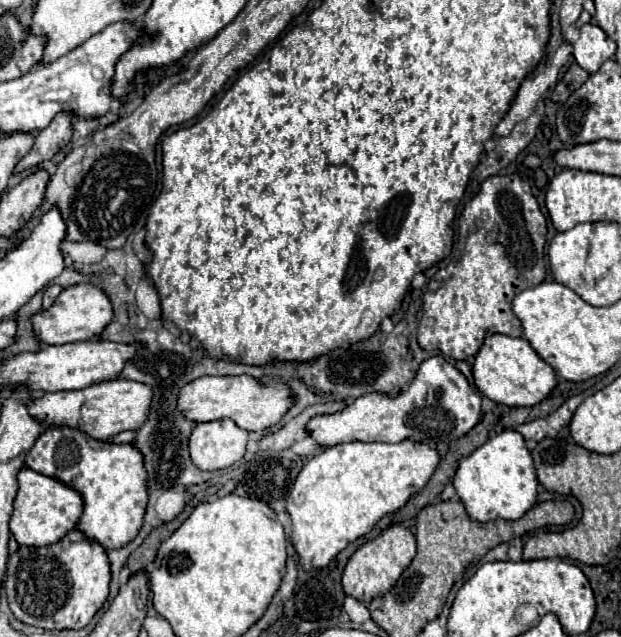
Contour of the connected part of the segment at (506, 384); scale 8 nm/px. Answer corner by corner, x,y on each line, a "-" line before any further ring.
505,334
487,336
473,360
473,380
485,398
505,406
533,406
547,398
557,384
553,368
535,354
525,338
511,338

